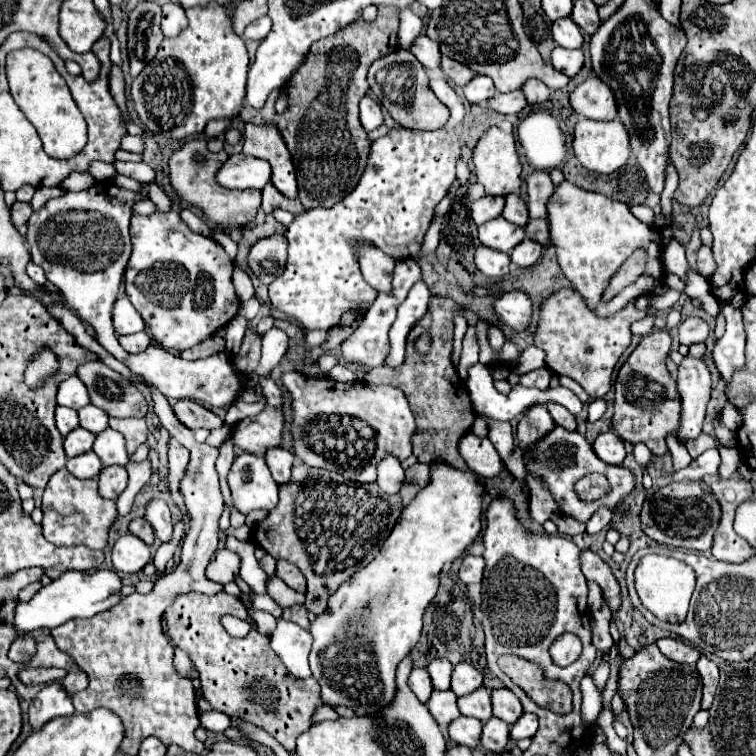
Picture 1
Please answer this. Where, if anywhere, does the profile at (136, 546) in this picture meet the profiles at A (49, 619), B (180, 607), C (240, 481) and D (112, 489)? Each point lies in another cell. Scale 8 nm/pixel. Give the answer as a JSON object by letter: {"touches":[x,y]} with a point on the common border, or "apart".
{"A":{"touches":[116,570]},"B":"apart","C":"apart","D":"apart"}

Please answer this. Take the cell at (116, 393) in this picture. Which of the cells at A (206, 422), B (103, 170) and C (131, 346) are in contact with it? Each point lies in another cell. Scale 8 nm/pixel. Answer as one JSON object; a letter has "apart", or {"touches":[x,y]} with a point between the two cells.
{"A":"apart","B":"apart","C":"apart"}

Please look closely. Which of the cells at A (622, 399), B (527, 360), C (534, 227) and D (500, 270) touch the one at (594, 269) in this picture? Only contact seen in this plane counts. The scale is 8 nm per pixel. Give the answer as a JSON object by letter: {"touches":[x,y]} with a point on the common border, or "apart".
{"A":"apart","B":"apart","C":{"touches":[549,231]},"D":"apart"}

